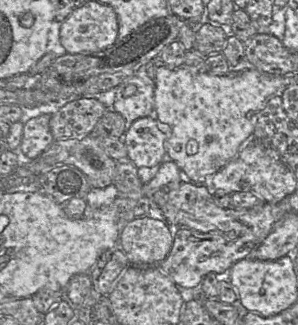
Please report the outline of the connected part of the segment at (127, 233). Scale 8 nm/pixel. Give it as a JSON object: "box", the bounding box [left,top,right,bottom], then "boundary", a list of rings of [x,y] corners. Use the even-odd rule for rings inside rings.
{"box":[118,212,174,266],"boundary":[[[152,212],[143,217],[132,218],[121,228],[118,246],[131,265],[158,266],[169,254],[174,239],[174,229],[164,216],[156,217]]]}

